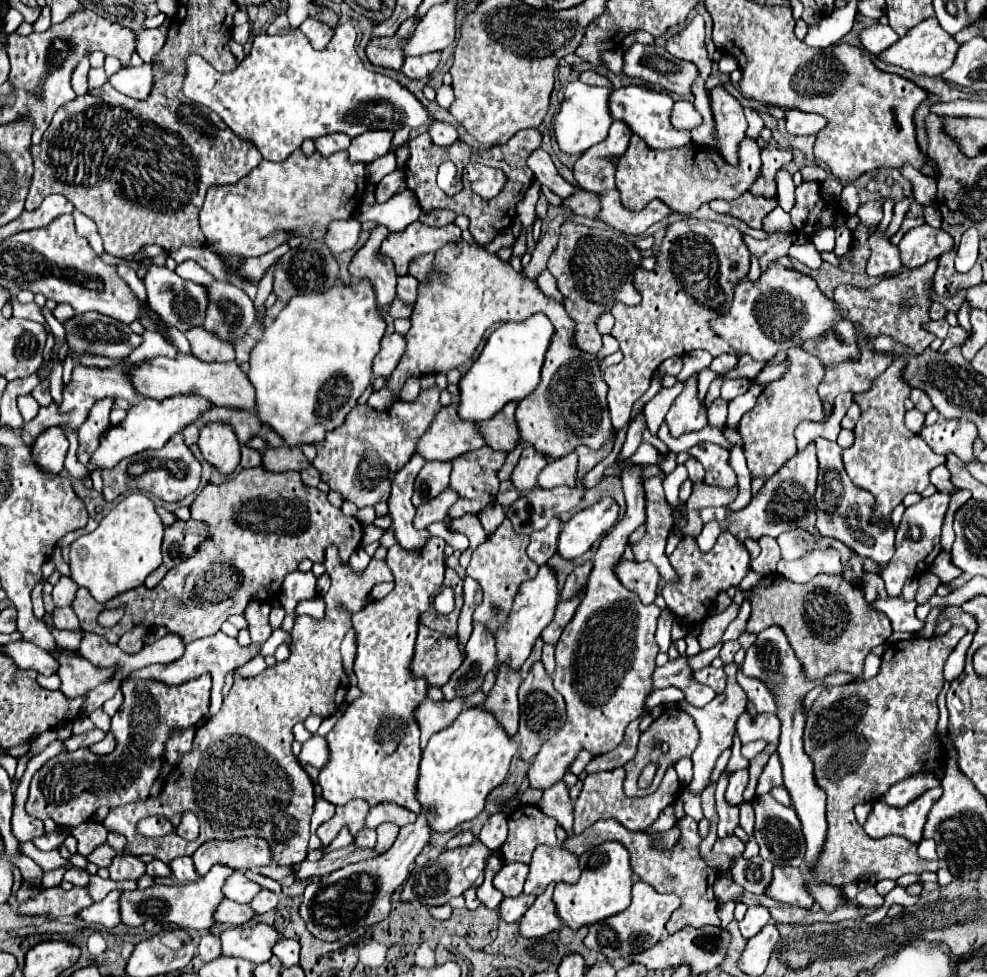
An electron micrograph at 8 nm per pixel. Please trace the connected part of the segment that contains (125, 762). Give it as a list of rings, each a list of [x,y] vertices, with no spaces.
[[[208,674],[180,686],[168,686],[158,680],[124,680],[124,704],[112,716],[110,728],[116,738],[116,750],[98,756],[88,748],[80,748],[74,752],[64,750],[50,758],[32,778],[26,812],[38,820],[52,818],[62,828],[74,828],[100,806],[118,808],[146,800],[162,772],[166,742],[176,730],[196,726],[208,714],[210,688]]]

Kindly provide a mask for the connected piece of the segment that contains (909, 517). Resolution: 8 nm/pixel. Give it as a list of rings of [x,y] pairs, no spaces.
[[[936,492],[928,498],[922,498],[918,504],[908,506],[902,522],[898,526],[898,534],[896,534],[896,554],[892,556],[892,562],[884,568],[880,568],[878,564],[874,564],[872,560],[862,558],[862,572],[866,574],[878,574],[884,582],[886,582],[886,590],[890,596],[898,596],[904,582],[908,578],[914,578],[914,574],[922,574],[924,570],[928,570],[932,566],[932,560],[940,554],[940,532],[942,532],[942,522],[944,522],[944,514],[948,510],[948,502],[950,496],[946,492]]]

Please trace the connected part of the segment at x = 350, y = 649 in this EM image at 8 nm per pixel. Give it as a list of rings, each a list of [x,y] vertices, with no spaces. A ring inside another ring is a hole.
[[[350,630],[346,634],[346,638],[342,640],[342,662],[344,662],[344,670],[350,678],[354,678],[354,672],[352,672],[354,656],[356,656],[356,638],[354,638],[354,630]]]

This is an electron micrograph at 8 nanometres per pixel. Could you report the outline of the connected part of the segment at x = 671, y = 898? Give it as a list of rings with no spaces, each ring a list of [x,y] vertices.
[[[636,882],[632,888],[632,904],[618,916],[610,916],[610,920],[602,920],[602,924],[592,924],[588,928],[588,936],[584,938],[584,944],[590,950],[604,954],[608,960],[644,952],[662,938],[662,934],[666,930],[664,926],[666,926],[670,914],[678,906],[680,906],[680,898],[676,894],[660,894],[654,888],[650,888],[650,884]]]

